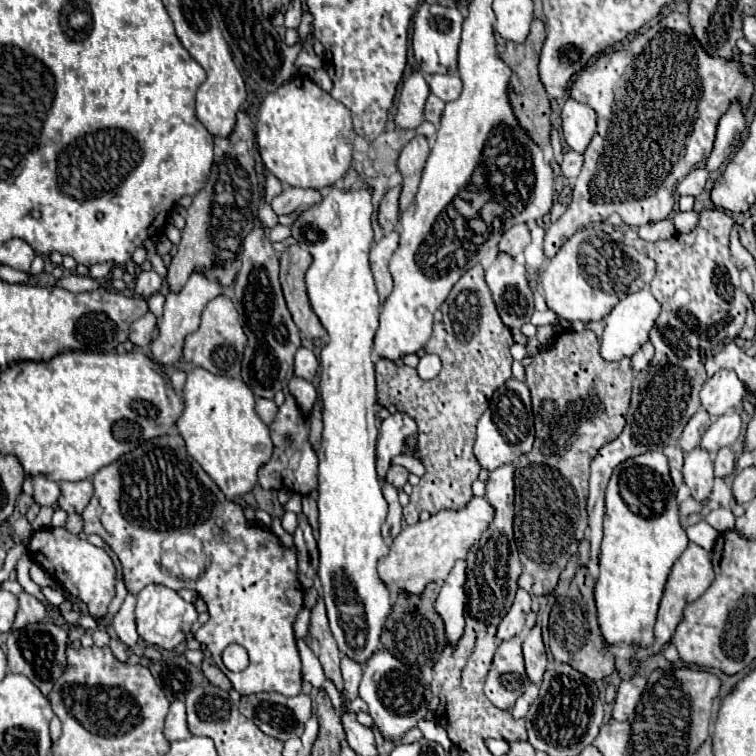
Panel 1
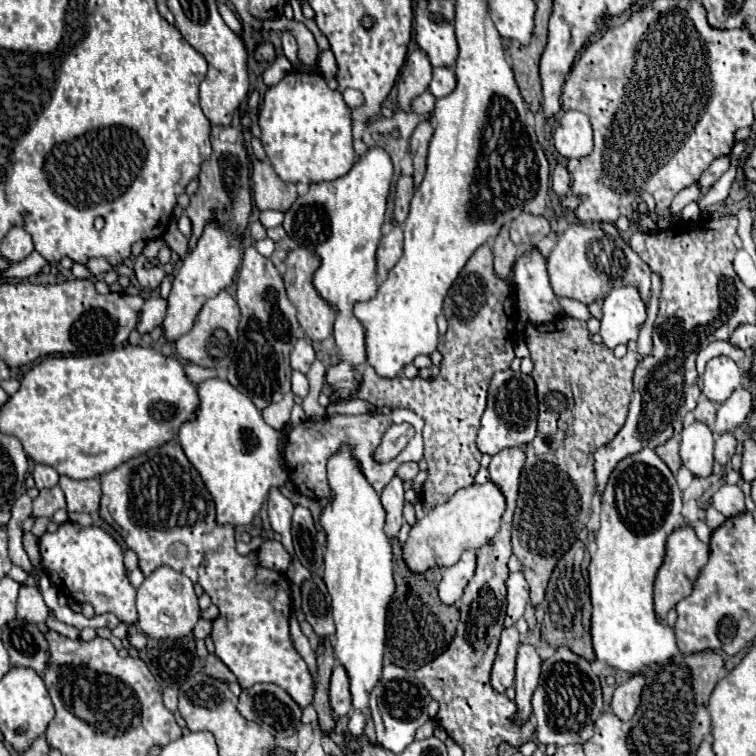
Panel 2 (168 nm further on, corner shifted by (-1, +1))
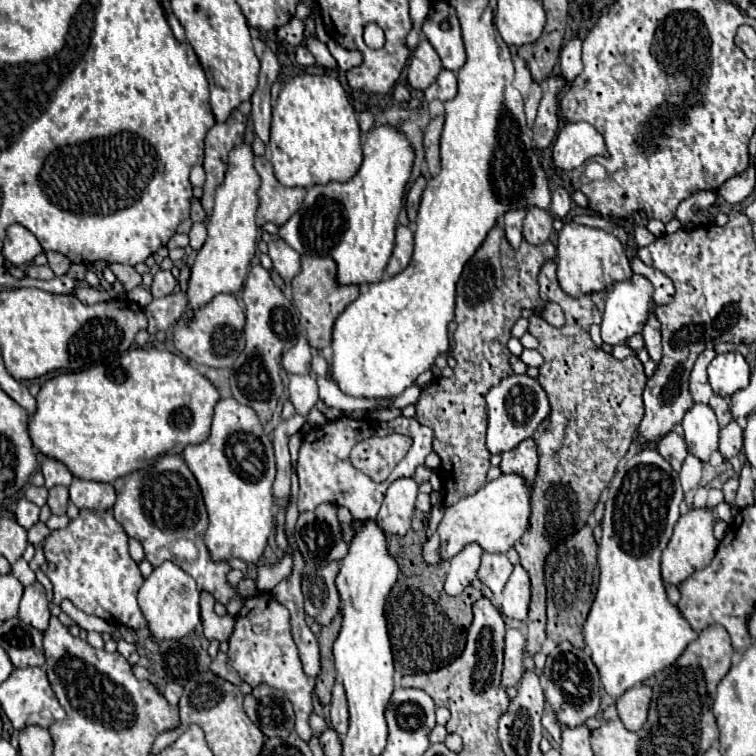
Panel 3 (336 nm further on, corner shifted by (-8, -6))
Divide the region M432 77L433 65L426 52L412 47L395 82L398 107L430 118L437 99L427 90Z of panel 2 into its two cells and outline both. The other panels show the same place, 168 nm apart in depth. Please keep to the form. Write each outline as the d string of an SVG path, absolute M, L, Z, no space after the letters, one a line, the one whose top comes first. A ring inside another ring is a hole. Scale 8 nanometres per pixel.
M412 47L395 82L398 107L405 112L410 112L412 98L418 97L428 89L432 77L433 65L426 52L419 47Z
M426 90L424 93L418 95L418 97L412 98L412 102L410 102L411 111L430 118L431 113L434 111L436 99L432 93Z

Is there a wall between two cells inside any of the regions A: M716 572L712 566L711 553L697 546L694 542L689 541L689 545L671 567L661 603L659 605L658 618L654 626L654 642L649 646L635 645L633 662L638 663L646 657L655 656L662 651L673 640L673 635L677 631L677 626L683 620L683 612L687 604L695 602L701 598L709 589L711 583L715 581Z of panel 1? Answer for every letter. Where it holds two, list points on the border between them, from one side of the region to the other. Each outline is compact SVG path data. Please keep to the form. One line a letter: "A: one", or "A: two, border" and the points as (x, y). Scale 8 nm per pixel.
A: one

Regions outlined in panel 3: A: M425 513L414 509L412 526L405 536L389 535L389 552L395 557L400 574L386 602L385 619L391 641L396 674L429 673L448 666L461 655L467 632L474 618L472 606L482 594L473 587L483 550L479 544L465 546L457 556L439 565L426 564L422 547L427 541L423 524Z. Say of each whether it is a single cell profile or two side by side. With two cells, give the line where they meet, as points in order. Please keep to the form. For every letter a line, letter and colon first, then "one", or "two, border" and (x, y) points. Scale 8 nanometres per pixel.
A: two, border (447, 562), (443, 585), (444, 591), (448, 595), (457, 595), (468, 586), (472, 587)

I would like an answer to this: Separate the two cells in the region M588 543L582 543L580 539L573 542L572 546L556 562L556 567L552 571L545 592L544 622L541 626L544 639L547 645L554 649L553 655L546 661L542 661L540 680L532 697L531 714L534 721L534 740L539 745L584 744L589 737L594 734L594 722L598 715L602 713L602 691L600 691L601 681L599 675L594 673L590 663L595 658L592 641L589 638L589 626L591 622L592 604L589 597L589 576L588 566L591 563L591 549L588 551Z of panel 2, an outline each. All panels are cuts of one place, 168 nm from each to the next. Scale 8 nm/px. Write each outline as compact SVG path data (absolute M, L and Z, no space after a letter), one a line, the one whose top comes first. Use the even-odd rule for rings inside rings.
M580 539L573 542L572 546L556 562L545 592L544 622L541 626L547 645L554 650L558 647L568 647L576 655L593 661L592 641L589 638L589 626L591 622L592 604L589 597L588 566L591 563L591 549L588 551L588 543L582 543Z
M560 646L553 655L542 661L540 680L532 697L531 714L534 721L534 740L539 745L584 744L594 734L594 722L602 713L602 691L599 675L590 667L591 661Z

